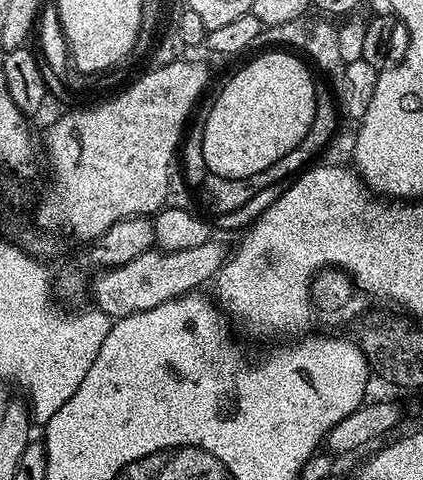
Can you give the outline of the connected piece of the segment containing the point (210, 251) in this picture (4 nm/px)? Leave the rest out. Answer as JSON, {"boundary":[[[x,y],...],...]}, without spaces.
{"boundary":[[[218,239],[201,243],[201,247],[166,251],[156,247],[148,253],[137,255],[137,259],[129,259],[127,263],[102,270],[93,281],[94,304],[99,311],[112,319],[128,317],[137,311],[149,311],[149,307],[157,307],[166,301],[196,292],[203,287],[199,285],[206,281],[208,284],[219,274],[219,268],[227,262],[228,256],[228,246],[223,246]]]}

